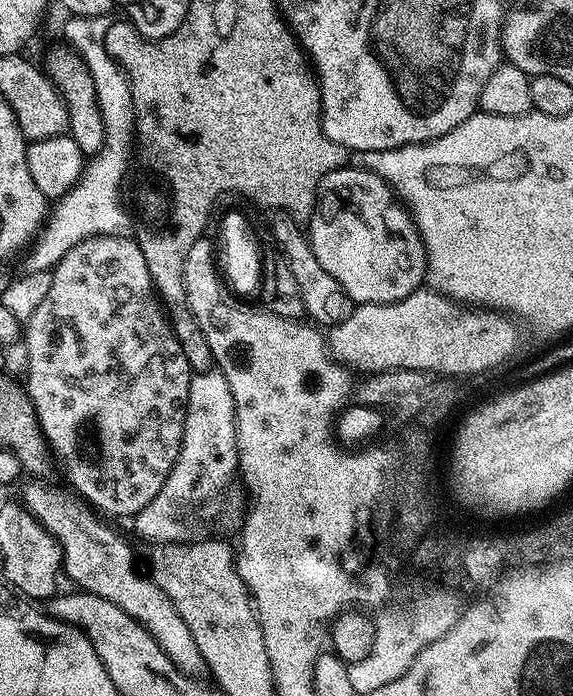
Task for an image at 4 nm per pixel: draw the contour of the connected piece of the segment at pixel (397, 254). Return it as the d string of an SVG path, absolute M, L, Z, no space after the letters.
M345 166L339 168L322 178L322 182L316 191L316 208L312 211L311 217L306 224L306 235L310 243L312 243L314 258L318 258L318 262L322 262L322 270L326 270L326 274L330 274L330 278L334 278L334 282L338 282L338 286L342 286L342 290L352 299L353 305L393 304L402 298L406 298L411 292L416 291L417 288L425 283L428 274L428 251L413 219L412 212L401 203L391 185L383 177L379 176L376 172L371 172L368 168L363 166L352 167Z

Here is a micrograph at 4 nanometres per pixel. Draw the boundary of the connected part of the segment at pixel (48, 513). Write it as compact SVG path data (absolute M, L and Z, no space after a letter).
M28 484L22 498L23 506L32 517L58 542L64 555L63 575L69 576L79 591L98 594L98 598L106 598L106 602L114 602L114 606L126 610L130 618L142 624L156 639L158 646L162 646L181 672L193 678L203 677L206 672L204 659L194 643L194 634L190 634L190 626L186 626L182 614L174 610L174 602L170 602L170 598L166 598L147 575L136 573L131 546L110 525L103 524L108 522L101 519L75 491L64 488L55 488L52 484Z

